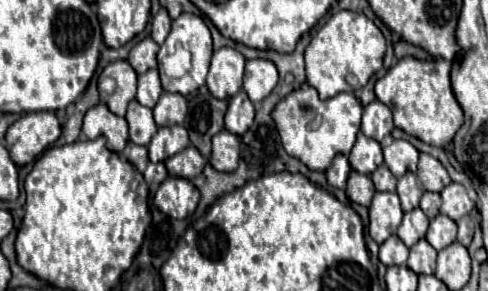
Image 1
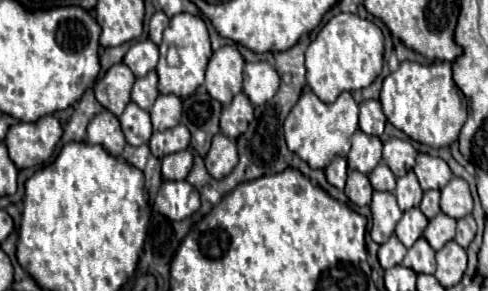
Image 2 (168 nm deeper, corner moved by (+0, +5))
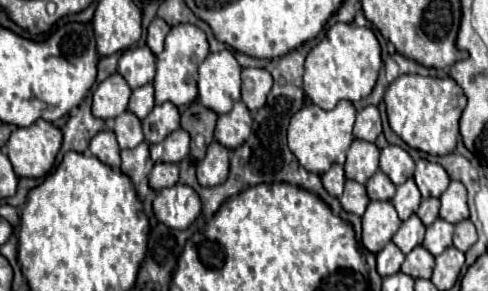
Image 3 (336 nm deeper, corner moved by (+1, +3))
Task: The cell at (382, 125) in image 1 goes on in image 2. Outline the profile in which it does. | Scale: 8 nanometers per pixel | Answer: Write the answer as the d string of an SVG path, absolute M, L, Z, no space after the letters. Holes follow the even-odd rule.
M365 100L359 106L359 128L369 136L381 136L385 128L385 114L381 102Z

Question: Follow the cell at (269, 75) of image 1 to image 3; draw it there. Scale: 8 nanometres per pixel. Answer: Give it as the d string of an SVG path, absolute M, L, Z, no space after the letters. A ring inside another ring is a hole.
M264 68L242 70L242 100L248 110L258 110L266 104L266 96L272 90L272 74Z

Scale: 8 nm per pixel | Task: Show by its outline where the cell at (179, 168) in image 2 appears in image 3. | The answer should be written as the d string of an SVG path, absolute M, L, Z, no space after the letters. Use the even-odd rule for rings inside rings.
M156 162L152 172L148 174L148 182L154 190L162 190L166 186L174 186L178 182L180 166L178 164L166 164L166 162Z

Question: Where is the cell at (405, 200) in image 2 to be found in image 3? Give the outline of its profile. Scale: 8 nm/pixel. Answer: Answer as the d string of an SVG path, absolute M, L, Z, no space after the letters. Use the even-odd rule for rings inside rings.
M408 178L404 184L400 184L396 188L396 196L392 198L392 204L398 210L400 220L410 218L410 214L414 214L420 206L420 190L416 186L416 182L412 178Z

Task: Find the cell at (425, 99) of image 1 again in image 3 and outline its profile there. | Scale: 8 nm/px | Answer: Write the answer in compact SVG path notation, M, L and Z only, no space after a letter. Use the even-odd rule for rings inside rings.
M402 74L398 76L384 94L386 114L390 128L414 150L422 150L430 156L444 156L456 148L458 142L458 122L466 106L466 96L462 88L450 76L420 76Z

